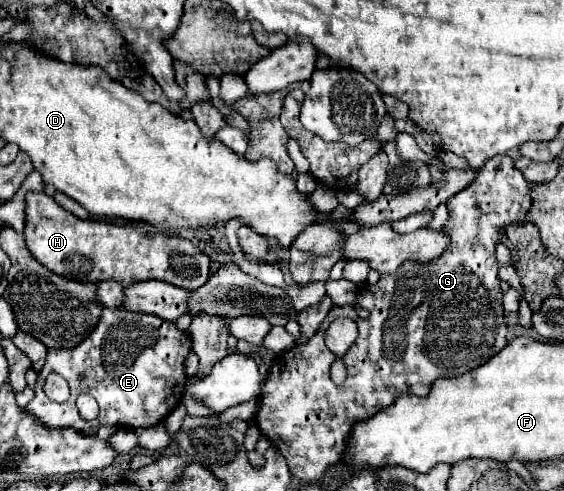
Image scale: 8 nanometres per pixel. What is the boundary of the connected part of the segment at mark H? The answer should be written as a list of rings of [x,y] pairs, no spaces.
[[[27,192],[25,196],[25,242],[45,268],[79,282],[115,280],[131,286],[143,280],[165,280],[185,290],[197,290],[209,278],[209,258],[189,240],[161,232],[139,232],[135,224],[119,226],[101,218],[81,220],[45,192]]]

